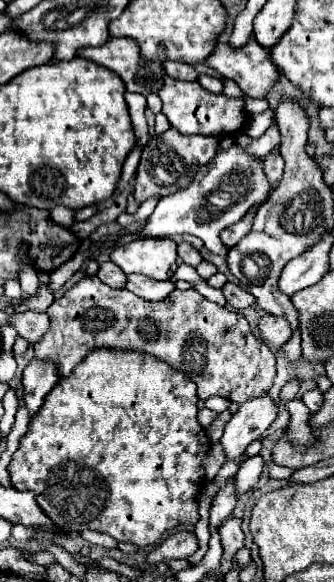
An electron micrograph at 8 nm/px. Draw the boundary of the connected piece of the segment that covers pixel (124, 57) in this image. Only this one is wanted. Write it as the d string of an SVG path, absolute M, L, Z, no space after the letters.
M109 38L97 48L79 48L77 56L93 60L111 72L117 72L129 92L141 92L143 96L157 92L165 76L161 64L141 60L137 42L129 38Z

